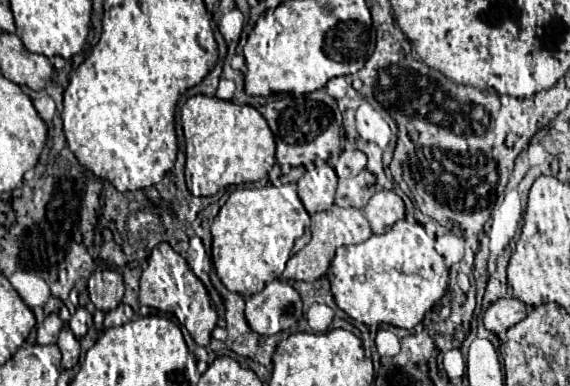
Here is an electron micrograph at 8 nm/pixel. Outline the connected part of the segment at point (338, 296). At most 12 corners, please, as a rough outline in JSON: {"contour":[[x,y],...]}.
{"contour":[[414,219],[336,251],[354,321],[414,329],[448,269]]}

